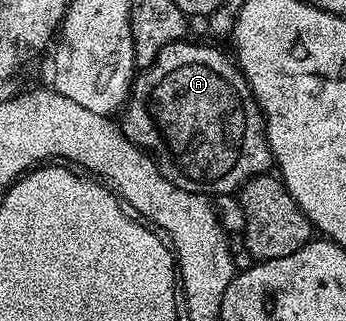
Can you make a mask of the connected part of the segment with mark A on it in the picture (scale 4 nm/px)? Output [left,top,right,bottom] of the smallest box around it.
[118,41,272,197]

